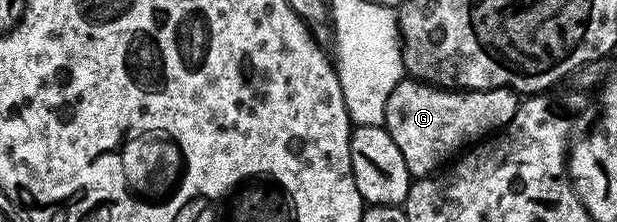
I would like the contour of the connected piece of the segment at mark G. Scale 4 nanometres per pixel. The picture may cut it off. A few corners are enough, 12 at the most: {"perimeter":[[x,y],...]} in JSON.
{"perimeter":[[402,80],[383,127],[413,179],[503,130],[507,86],[445,90]]}

